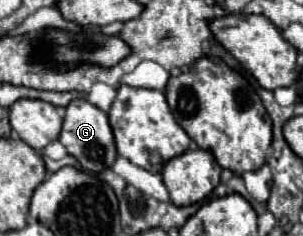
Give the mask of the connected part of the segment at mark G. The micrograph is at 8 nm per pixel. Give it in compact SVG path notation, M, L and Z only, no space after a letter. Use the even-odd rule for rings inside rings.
M78 98L72 100L66 106L66 116L64 116L64 126L58 138L64 148L68 150L68 154L72 154L74 158L78 158L78 162L82 164L82 168L86 172L102 172L106 168L112 166L114 158L116 158L116 146L114 146L114 136L112 136L112 128L108 124L108 114L102 112L100 108L92 106L88 100Z

